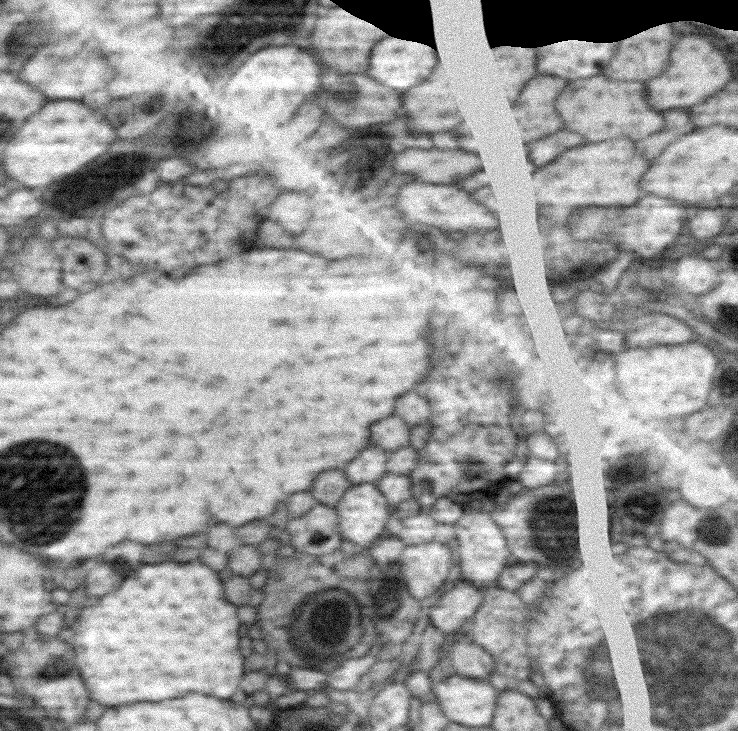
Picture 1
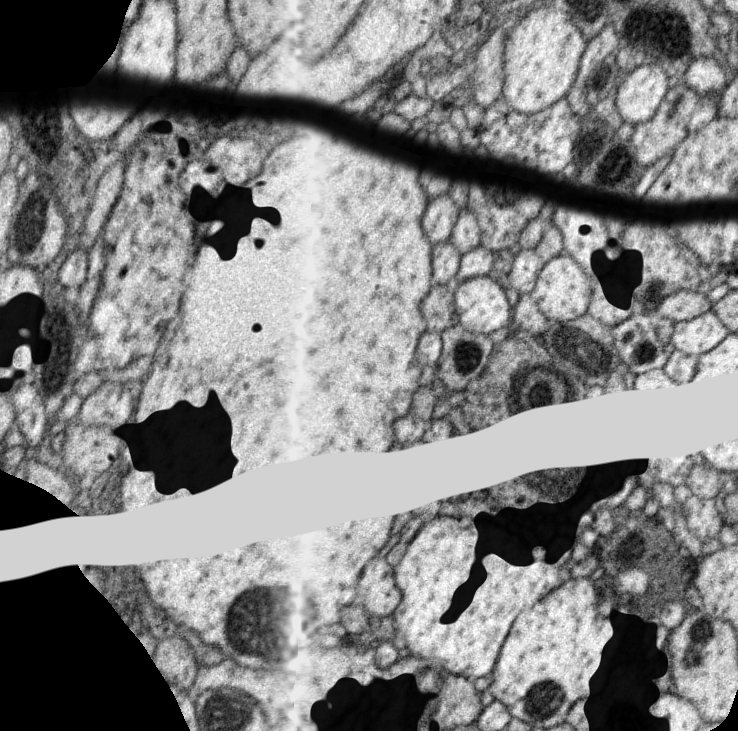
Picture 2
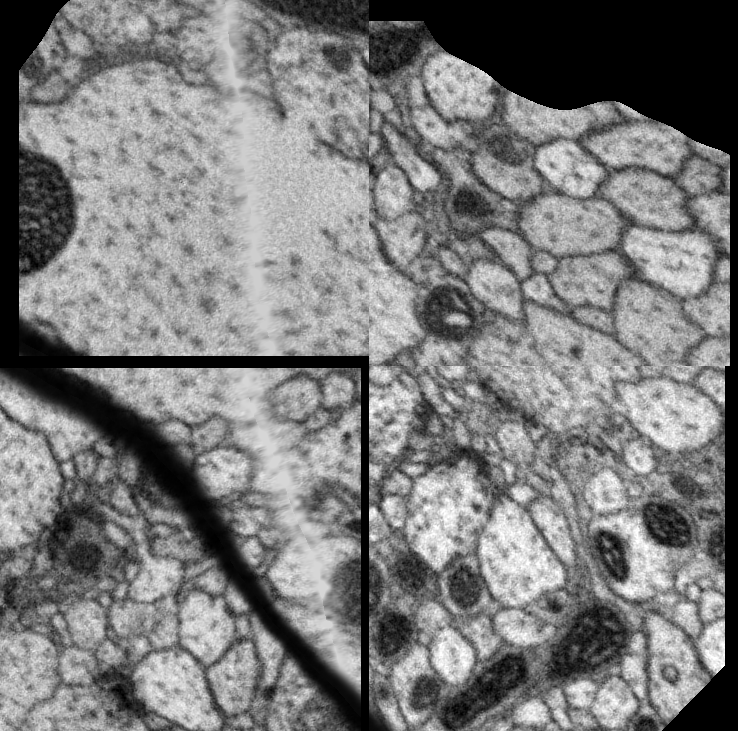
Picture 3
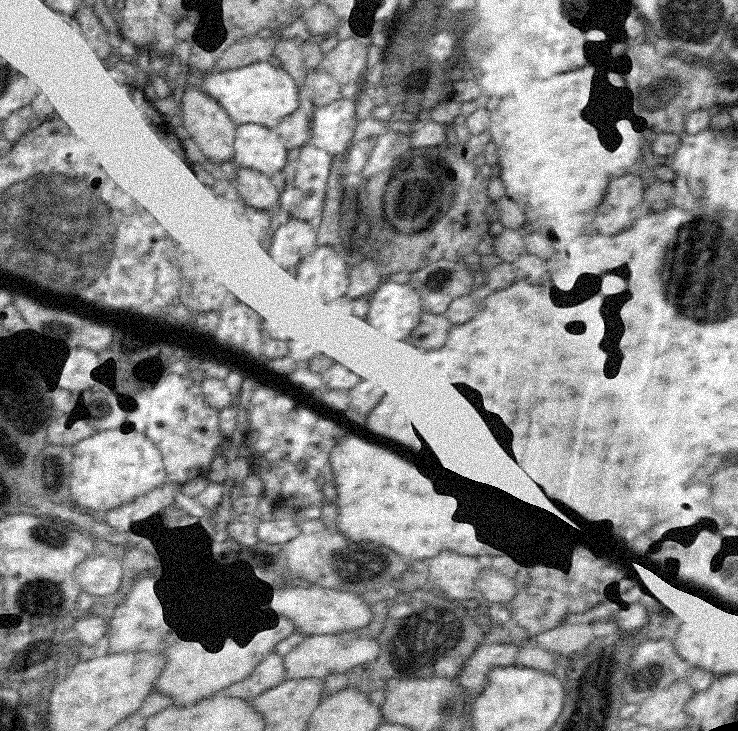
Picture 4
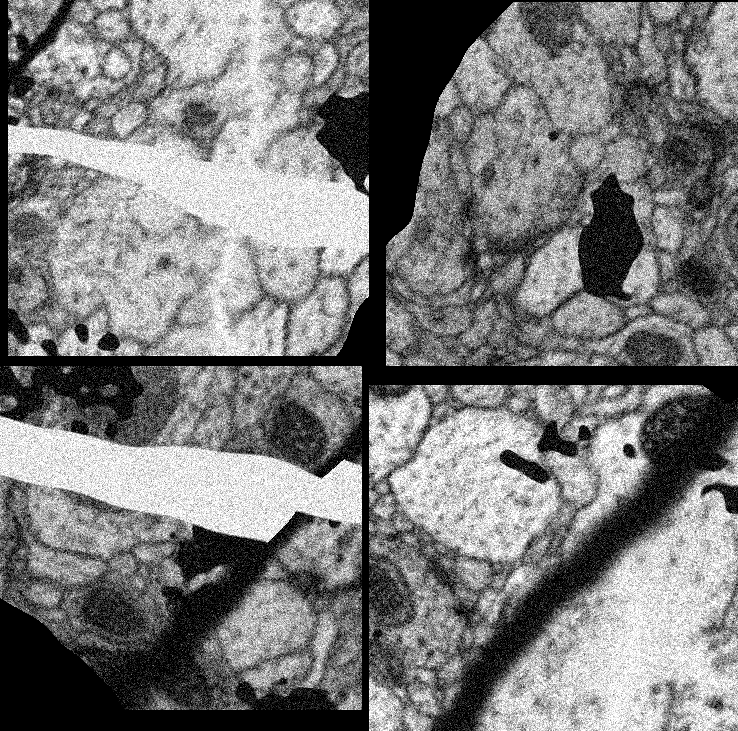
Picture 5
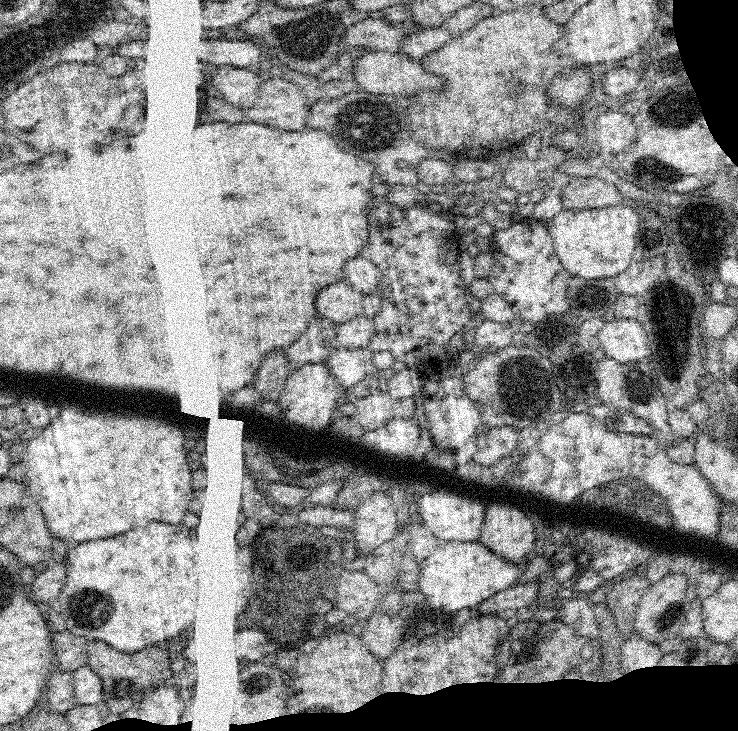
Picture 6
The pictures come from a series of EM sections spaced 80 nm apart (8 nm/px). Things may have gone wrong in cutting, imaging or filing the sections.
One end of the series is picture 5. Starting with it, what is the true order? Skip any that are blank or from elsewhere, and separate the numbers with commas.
5, 3, 6, 1, 4, 2

